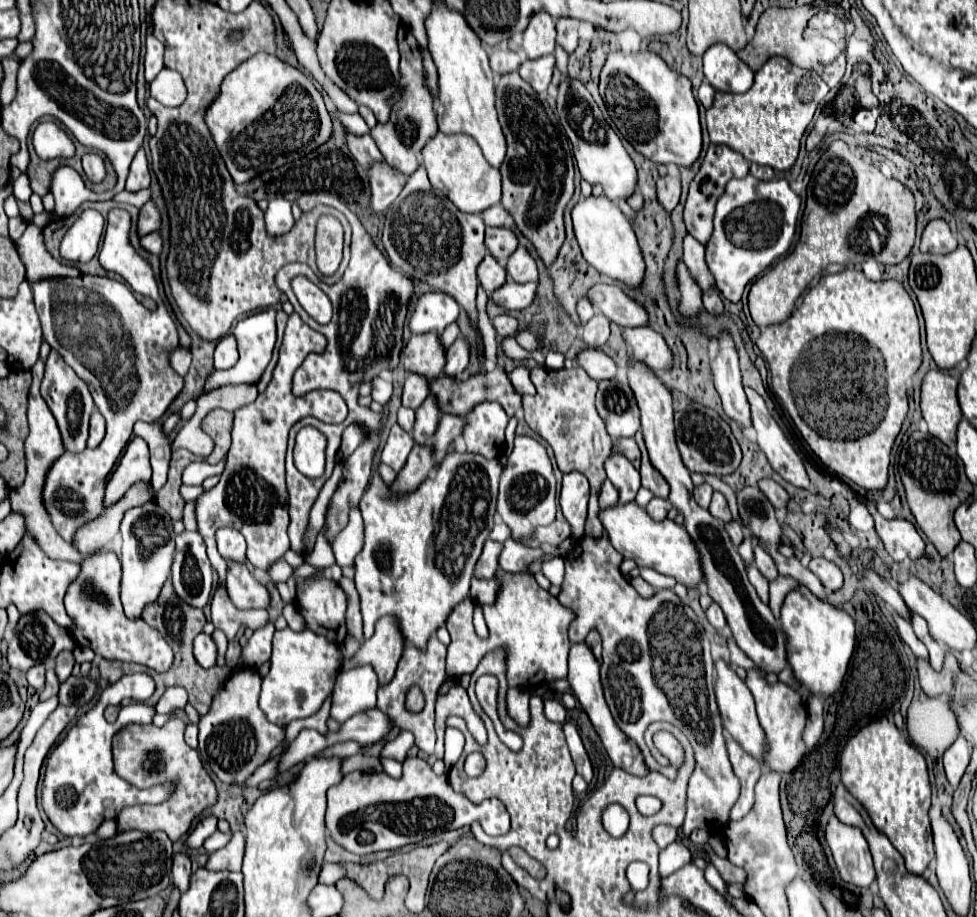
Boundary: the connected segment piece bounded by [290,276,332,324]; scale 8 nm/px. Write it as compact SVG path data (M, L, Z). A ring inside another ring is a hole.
M296 276L290 282L292 292L296 294L300 306L306 310L306 314L310 314L310 318L318 320L320 324L330 322L332 318L332 304L330 298L310 280L306 280L304 276Z

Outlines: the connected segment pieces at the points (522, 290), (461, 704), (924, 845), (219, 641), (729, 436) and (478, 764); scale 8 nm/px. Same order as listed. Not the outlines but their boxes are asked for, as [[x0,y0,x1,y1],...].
[[488,280,536,310],[436,684,486,758],[840,718,934,876],[212,630,228,666],[676,404,742,476],[464,752,486,776]]

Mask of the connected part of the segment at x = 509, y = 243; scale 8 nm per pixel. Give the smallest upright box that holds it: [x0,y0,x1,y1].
[484,228,518,264]

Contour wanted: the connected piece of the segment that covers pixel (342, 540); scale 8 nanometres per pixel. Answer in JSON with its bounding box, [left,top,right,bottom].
[332,512,362,566]

